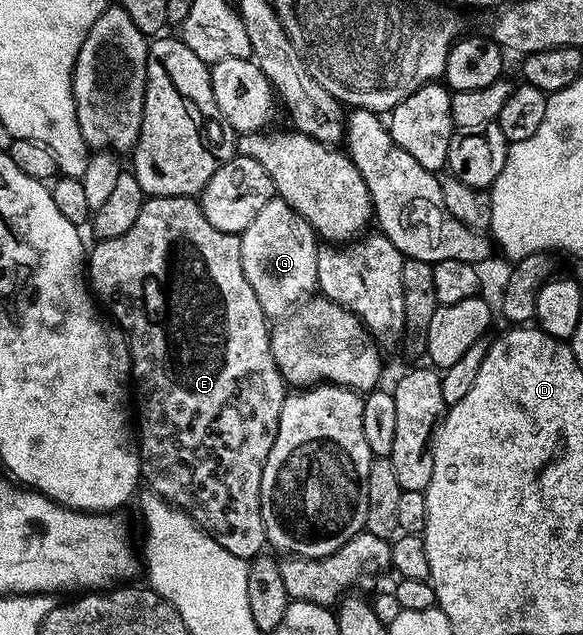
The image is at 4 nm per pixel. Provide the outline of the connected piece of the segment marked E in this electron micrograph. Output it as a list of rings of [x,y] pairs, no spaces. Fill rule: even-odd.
[[[153,196],[144,199],[141,214],[137,214],[137,222],[132,228],[117,238],[99,240],[96,245],[92,252],[90,249],[85,272],[89,277],[90,291],[110,313],[114,323],[123,329],[127,347],[131,350],[133,400],[137,405],[139,471],[142,479],[151,487],[148,489],[154,495],[186,512],[207,535],[225,546],[229,554],[237,554],[242,560],[250,561],[260,555],[267,544],[265,522],[261,518],[261,474],[265,470],[265,458],[269,458],[269,450],[273,450],[273,442],[277,438],[281,406],[285,399],[285,383],[270,353],[269,317],[261,310],[261,302],[257,302],[257,294],[253,294],[253,286],[249,286],[249,278],[245,278],[245,270],[241,266],[239,236],[234,232],[217,230],[217,226],[209,226],[209,218],[205,218],[198,199],[190,196]]]

